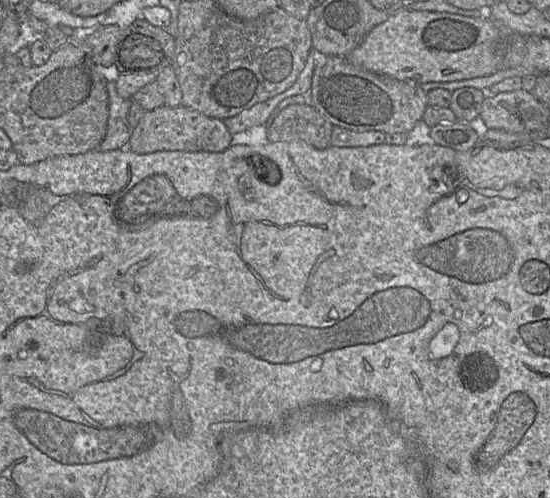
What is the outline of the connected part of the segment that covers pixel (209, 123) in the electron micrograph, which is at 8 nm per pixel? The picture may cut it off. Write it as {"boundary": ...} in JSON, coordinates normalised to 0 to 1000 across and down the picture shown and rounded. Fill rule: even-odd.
{"boundary":[[[293,213],[265,223],[240,261],[231,297],[247,309],[285,303],[378,303],[404,305],[425,285],[405,241],[385,237],[335,213]]]}

